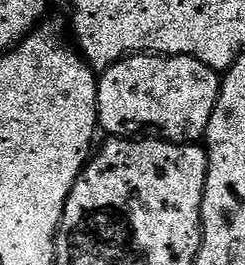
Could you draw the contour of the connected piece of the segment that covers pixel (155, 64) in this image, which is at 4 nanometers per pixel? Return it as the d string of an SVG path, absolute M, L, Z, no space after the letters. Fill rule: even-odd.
M132 53L126 59L118 59L112 67L107 67L98 76L97 109L99 110L99 127L107 130L111 137L162 137L170 143L199 143L206 136L209 129L209 117L213 117L213 109L217 105L220 72L214 71L209 65L197 61L194 55L156 55L154 53Z

